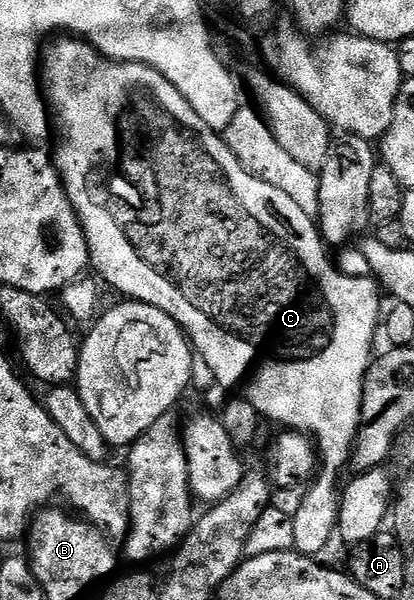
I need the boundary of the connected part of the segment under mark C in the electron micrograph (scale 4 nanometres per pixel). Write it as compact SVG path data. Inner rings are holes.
M60 35L55 39L49 40L42 49L42 92L50 106L51 116L54 118L54 141L56 137L56 149L54 148L54 160L56 163L56 170L60 173L60 182L64 185L66 195L72 204L72 210L76 212L76 217L80 220L80 226L84 228L84 234L88 240L88 252L90 254L90 265L93 270L97 269L100 272L99 280L105 281L108 285L113 285L118 292L124 293L125 298L133 301L141 301L147 305L158 307L162 311L166 311L166 315L170 315L175 319L180 328L184 330L193 350L198 354L199 360L203 364L208 365L210 371L215 377L215 384L217 386L225 385L228 389L241 389L243 400L249 401L251 405L260 413L261 418L272 421L281 421L284 424L283 428L288 431L295 431L305 435L311 435L314 438L315 448L318 450L318 472L315 474L314 480L307 486L308 494L304 497L304 502L294 510L293 525L294 525L294 545L295 552L303 553L304 556L315 558L316 553L320 553L328 545L328 540L334 537L338 529L338 485L336 489L336 480L340 477L340 472L346 469L346 466L352 460L352 444L356 442L356 434L360 431L360 408L362 407L362 387L364 386L364 376L368 370L370 362L373 360L374 352L372 353L372 340L375 339L376 333L378 337L378 326L382 321L382 308L380 309L380 297L382 298L382 290L375 277L354 278L346 275L337 269L333 258L328 258L329 250L326 248L324 238L320 235L317 222L310 215L298 207L293 199L290 199L285 192L280 191L278 187L271 186L262 178L256 177L251 173L235 157L232 150L229 149L223 138L211 129L205 129L204 124L196 115L194 109L190 107L190 103L186 103L186 99L182 95L182 91L178 91L178 87L174 87L174 83L170 83L168 79L161 75L158 71L154 71L154 67L143 65L142 63L134 63L133 61L112 61L108 57L102 56L93 45L88 44L87 41L74 37L71 35Z

